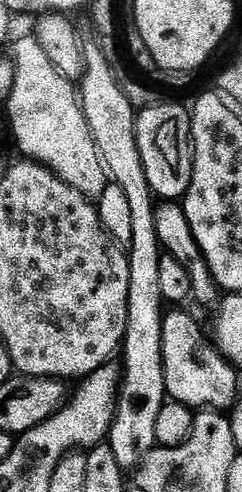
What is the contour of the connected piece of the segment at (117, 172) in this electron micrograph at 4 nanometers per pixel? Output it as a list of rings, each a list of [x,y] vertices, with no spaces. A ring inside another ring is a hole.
[[[84,42],[83,72],[77,80],[79,104],[85,113],[85,125],[93,137],[97,157],[110,182],[122,189],[129,204],[133,224],[131,241],[126,248],[129,265],[129,289],[125,300],[125,318],[121,340],[121,382],[115,400],[115,416],[105,442],[113,449],[119,466],[134,468],[135,464],[156,446],[154,425],[158,411],[165,402],[162,375],[162,321],[161,300],[157,289],[157,265],[161,248],[155,228],[153,192],[145,181],[145,169],[141,165],[141,153],[137,153],[135,140],[136,108],[122,91],[120,76],[111,72],[113,63],[106,59],[98,42]]]

